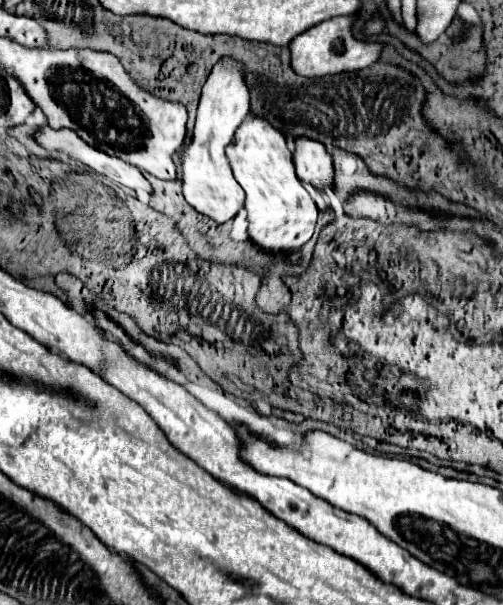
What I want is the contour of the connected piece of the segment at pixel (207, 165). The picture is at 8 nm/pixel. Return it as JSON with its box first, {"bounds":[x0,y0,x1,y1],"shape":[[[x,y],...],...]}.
{"bounds":[180,58,250,224],"shape":[[[222,58],[222,62],[214,66],[210,78],[204,84],[192,140],[180,152],[180,180],[184,200],[216,224],[232,220],[244,206],[244,190],[234,180],[224,150],[226,146],[234,144],[234,132],[250,112],[248,104],[250,96],[246,82],[242,82],[242,66],[238,66],[238,62],[230,64],[228,58]]]}

